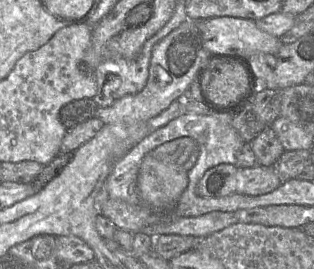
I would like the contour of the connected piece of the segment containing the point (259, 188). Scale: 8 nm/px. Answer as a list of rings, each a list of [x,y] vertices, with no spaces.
[[[256,165],[252,168],[239,168],[237,180],[237,193],[247,196],[270,193],[282,184],[273,166],[263,167]]]

